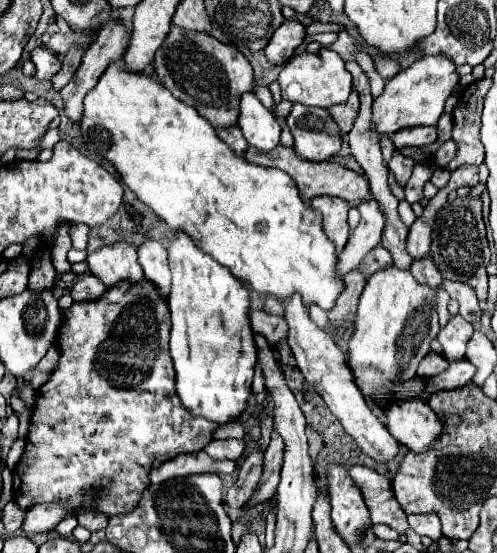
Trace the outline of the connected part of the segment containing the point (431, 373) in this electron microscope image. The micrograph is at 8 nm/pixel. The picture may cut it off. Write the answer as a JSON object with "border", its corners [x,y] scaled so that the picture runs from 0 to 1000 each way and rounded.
{"border":[[[863,638],[863,642],[847,653],[847,660],[843,660],[843,667],[839,667],[839,678],[847,678],[847,682],[875,682],[875,678],[891,675],[899,664],[903,664],[903,656],[899,656],[887,642]]]}

